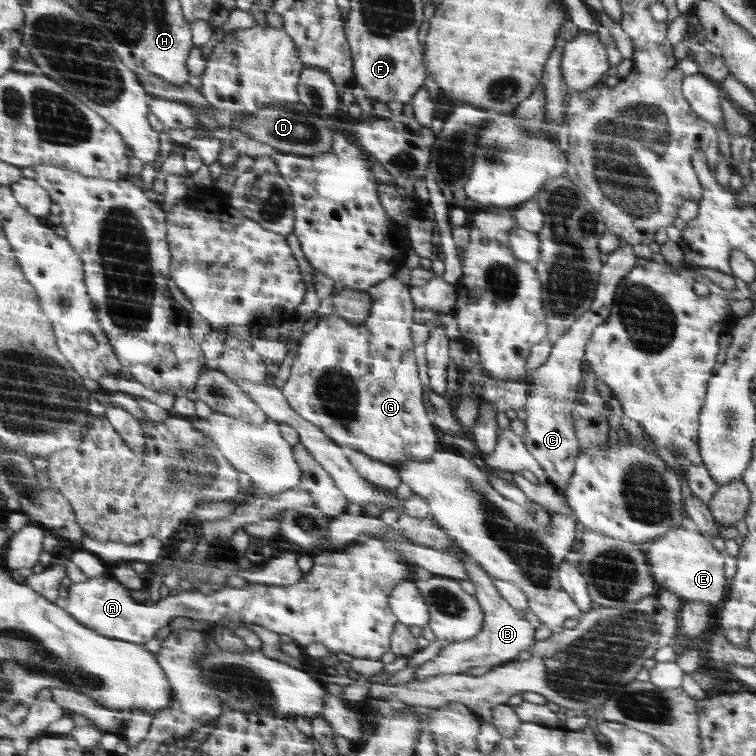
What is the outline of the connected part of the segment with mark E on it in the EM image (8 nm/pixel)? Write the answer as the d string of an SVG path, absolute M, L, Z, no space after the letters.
M683 527L672 529L670 533L655 541L644 542L651 563L652 574L662 590L668 590L688 601L711 602L711 606L724 603L729 593L724 581L725 553L713 547L708 535L689 532Z

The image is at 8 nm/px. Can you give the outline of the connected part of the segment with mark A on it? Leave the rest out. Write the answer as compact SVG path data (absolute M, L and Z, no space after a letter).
M363 537L356 541L356 546L334 550L334 554L320 552L314 556L314 564L308 573L304 573L295 583L284 586L263 584L235 583L213 594L206 595L199 590L174 591L165 598L153 604L138 602L130 596L130 592L118 584L117 580L108 578L91 578L86 582L73 582L68 588L68 598L61 601L64 608L73 614L80 622L108 638L117 638L126 642L142 645L155 637L156 631L166 626L176 617L210 620L218 622L228 629L246 627L247 624L257 624L279 635L290 636L293 642L305 648L312 642L324 644L331 654L345 652L356 658L380 660L382 654L391 650L391 634L399 623L390 607L391 592L400 582L412 579L414 566L396 554L393 542L387 543L380 538Z

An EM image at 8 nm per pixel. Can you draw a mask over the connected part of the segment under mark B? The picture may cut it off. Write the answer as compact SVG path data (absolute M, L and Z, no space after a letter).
M472 557L459 559L467 568L468 580L476 587L475 597L484 612L484 622L481 631L474 638L467 641L451 641L450 644L440 649L434 658L416 667L414 679L422 680L436 675L452 675L468 671L476 666L496 667L514 660L520 652L531 650L534 644L536 628L518 615L500 595L494 586L493 576L488 574Z

